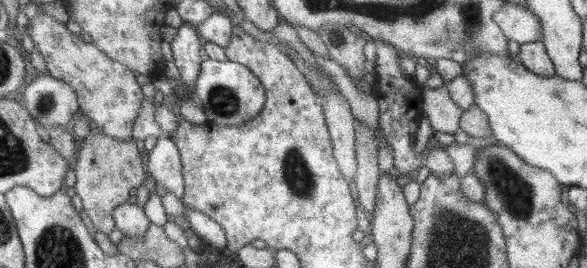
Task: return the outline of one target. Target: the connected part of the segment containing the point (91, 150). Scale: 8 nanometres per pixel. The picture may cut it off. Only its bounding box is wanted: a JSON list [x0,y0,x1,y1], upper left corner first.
[73,131,146,236]

